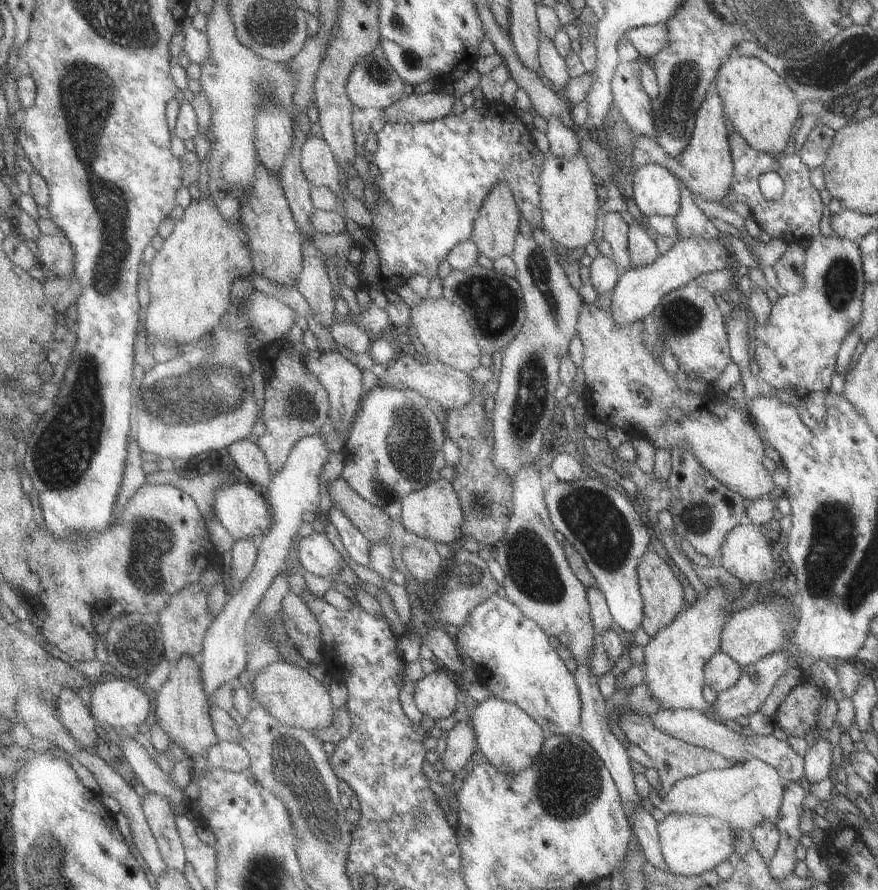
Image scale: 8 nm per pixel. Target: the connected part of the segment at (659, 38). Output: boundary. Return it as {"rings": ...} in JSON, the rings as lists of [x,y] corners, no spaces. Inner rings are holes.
{"rings":[[[664,23],[631,28],[625,32],[624,36],[640,53],[640,58],[652,58],[661,49],[666,48],[669,43],[667,41],[667,28]]]}

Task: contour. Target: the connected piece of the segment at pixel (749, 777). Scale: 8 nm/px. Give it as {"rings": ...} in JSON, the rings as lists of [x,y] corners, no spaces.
{"rings":[[[753,758],[725,769],[704,771],[677,780],[667,790],[660,790],[655,798],[666,813],[714,817],[733,828],[751,831],[764,820],[778,821],[783,786],[784,782],[773,766]]]}

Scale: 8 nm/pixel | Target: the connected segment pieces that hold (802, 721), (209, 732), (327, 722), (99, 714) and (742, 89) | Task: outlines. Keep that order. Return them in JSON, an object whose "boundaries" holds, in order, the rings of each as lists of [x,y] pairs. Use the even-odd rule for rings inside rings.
{"boundaries":[[[[802,681],[784,698],[775,714],[776,726],[788,737],[804,738],[808,732],[817,731],[817,716],[822,698],[827,694],[822,687]]],[[[182,656],[170,674],[170,680],[157,694],[156,715],[164,730],[170,734],[170,739],[186,748],[190,759],[198,754],[208,757],[210,750],[221,742],[217,729],[214,727],[213,706],[211,705],[211,690],[205,686],[202,663],[204,656]]],[[[286,661],[274,662],[258,672],[254,680],[254,695],[262,706],[266,706],[282,724],[286,726],[304,727],[305,729],[328,728],[337,719],[338,708],[333,703],[331,689],[322,684],[318,678],[312,676],[308,669]]],[[[121,675],[117,676],[115,680],[108,680],[104,684],[96,685],[90,706],[93,710],[93,716],[97,718],[100,724],[108,723],[119,731],[122,728],[131,731],[138,724],[146,723],[148,718],[152,716],[152,710],[154,710],[154,702],[142,684],[136,679]]],[[[730,54],[718,69],[713,86],[722,99],[723,111],[729,127],[736,131],[754,150],[768,154],[778,154],[785,150],[790,137],[794,136],[794,124],[801,116],[799,102],[784,78],[759,58]]]]}

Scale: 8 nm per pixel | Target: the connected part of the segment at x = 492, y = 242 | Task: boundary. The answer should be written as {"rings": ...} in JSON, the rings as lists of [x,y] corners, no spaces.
{"rings":[[[500,181],[488,193],[478,211],[472,235],[480,254],[490,260],[510,256],[516,246],[520,214],[511,188]]]}

